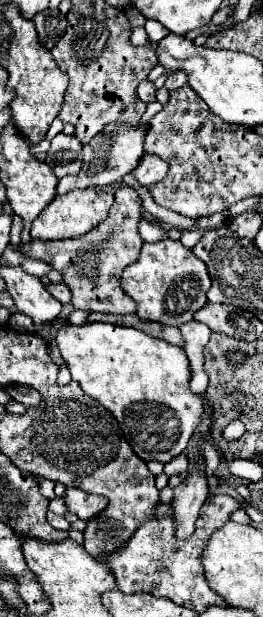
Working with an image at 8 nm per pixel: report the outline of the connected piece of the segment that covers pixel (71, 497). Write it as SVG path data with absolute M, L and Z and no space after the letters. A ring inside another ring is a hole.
M75 487L67 489L65 501L67 501L67 511L75 513L83 521L89 521L89 519L97 517L107 507L107 499L105 497L89 495L89 493L85 493L81 489L75 489Z

